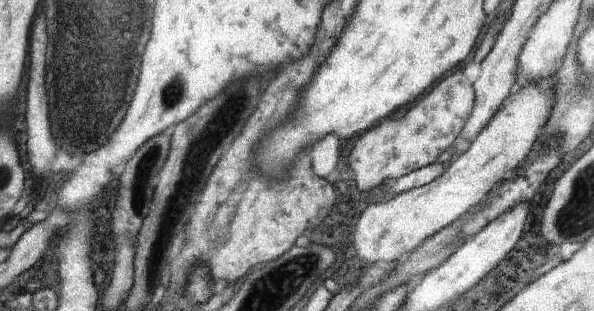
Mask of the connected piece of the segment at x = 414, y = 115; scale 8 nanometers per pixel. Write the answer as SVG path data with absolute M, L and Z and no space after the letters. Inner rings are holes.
M463 71L441 80L428 94L423 94L406 114L397 120L386 118L359 134L349 152L348 163L355 174L354 191L369 192L387 180L395 180L414 170L435 163L463 130L474 105L472 80Z

